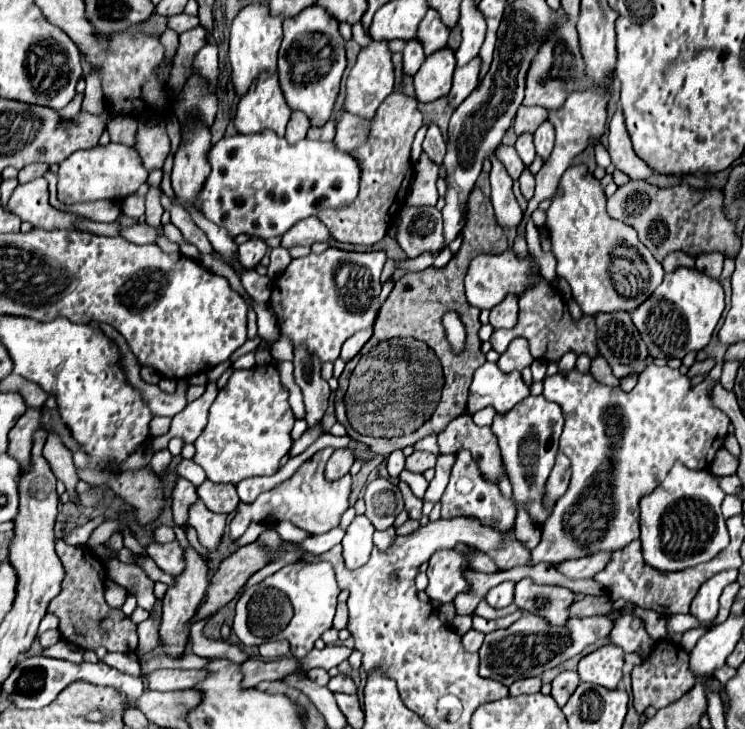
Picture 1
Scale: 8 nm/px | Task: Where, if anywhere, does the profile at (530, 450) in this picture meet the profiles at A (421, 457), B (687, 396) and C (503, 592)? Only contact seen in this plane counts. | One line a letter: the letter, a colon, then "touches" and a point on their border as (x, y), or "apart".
A: apart
B: touches (563, 416)
C: apart

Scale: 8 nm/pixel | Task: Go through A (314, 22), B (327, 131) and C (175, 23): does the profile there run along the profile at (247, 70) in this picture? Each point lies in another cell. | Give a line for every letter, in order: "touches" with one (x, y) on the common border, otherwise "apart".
A: touches (280, 44)
B: apart
C: apart

